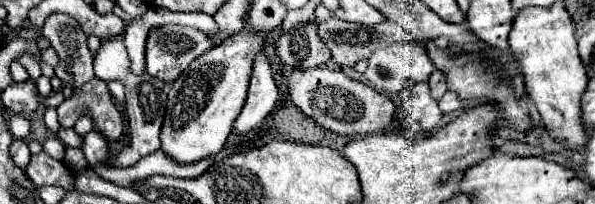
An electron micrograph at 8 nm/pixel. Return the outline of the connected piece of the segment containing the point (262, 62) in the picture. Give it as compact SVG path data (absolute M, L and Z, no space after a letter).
M261 54L253 64L253 74L249 80L249 94L239 118L233 124L235 134L247 134L257 130L267 114L275 108L279 100L279 90L275 86L267 56Z

